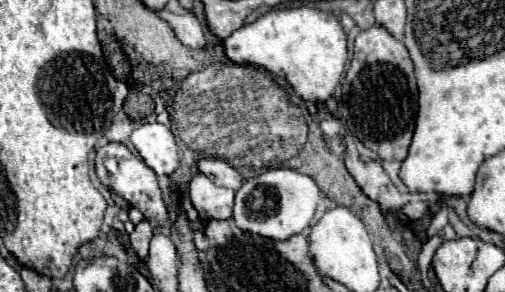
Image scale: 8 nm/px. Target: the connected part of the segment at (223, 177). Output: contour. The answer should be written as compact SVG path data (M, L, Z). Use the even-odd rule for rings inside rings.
M202 158L198 160L198 170L206 174L214 184L238 190L242 184L242 176L238 174L236 168L232 168L226 160L222 158Z

